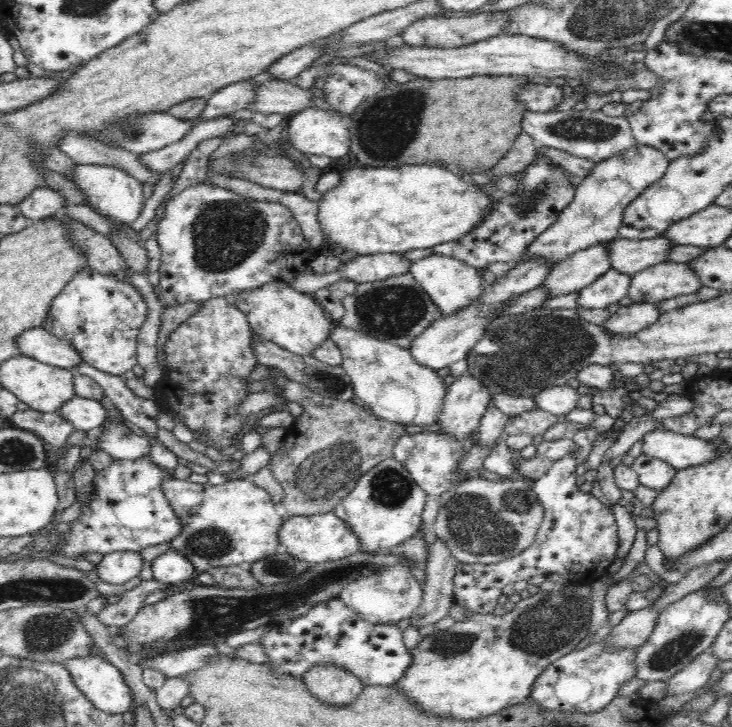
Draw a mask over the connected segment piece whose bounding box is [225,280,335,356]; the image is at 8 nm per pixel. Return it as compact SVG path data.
M280 280L256 289L228 294L225 298L247 316L251 330L260 338L272 341L298 356L312 355L329 338L335 325L311 295L300 293Z

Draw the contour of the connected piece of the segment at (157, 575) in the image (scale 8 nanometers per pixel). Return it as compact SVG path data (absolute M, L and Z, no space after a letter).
M169 549L151 563L153 579L168 586L192 579L196 575L196 568L191 561L177 550Z

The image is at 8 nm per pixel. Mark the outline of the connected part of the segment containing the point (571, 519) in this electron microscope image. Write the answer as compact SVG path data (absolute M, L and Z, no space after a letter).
M568 454L554 462L542 478L532 481L532 491L544 507L544 522L532 546L496 564L464 564L457 561L453 591L459 605L478 614L490 614L498 602L504 600L504 586L518 580L528 581L532 576L560 574L569 578L572 584L590 585L608 574L608 568L618 552L617 522L612 508L605 506L596 498L596 494L580 490L580 486L576 485L577 473L581 471L576 466L578 458Z

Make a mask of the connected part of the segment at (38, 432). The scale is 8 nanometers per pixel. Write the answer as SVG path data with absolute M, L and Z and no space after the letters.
M34 409L19 410L11 416L18 429L26 430L39 437L52 448L69 444L74 427L57 413L40 412Z

